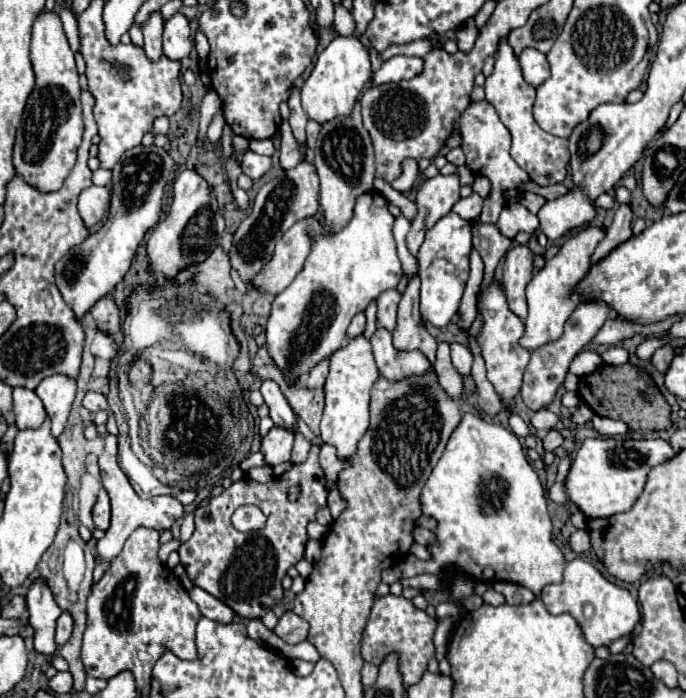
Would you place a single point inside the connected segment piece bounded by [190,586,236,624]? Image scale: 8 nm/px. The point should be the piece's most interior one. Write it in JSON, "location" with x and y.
{"location":[211,607]}

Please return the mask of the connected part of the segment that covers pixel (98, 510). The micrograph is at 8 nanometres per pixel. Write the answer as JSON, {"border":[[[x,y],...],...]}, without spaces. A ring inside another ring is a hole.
{"border":[[[100,490],[94,510],[92,510],[92,518],[94,518],[94,524],[98,530],[108,530],[108,526],[110,526],[110,498],[108,498],[106,490]]]}

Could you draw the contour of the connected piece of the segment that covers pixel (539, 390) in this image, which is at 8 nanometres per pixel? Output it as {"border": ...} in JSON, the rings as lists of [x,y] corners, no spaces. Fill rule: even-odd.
{"border":[[[580,302],[576,306],[576,310],[572,312],[572,316],[566,320],[566,326],[564,326],[564,334],[550,342],[550,344],[544,344],[540,348],[536,348],[532,352],[532,358],[526,366],[526,372],[524,372],[524,382],[522,382],[522,400],[528,408],[532,410],[540,410],[540,408],[546,408],[554,396],[556,396],[556,390],[562,386],[564,382],[564,376],[568,372],[568,366],[570,362],[574,360],[574,356],[596,336],[596,332],[602,328],[602,324],[606,322],[608,318],[608,308],[602,308],[602,304],[586,304],[586,302]]]}

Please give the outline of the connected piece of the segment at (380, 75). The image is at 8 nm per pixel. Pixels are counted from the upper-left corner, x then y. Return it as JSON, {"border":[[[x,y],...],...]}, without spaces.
{"border":[[[394,56],[386,60],[380,70],[374,72],[372,76],[372,86],[380,84],[390,84],[390,82],[400,82],[400,80],[410,80],[418,72],[422,72],[422,58],[408,58],[408,56]]]}

